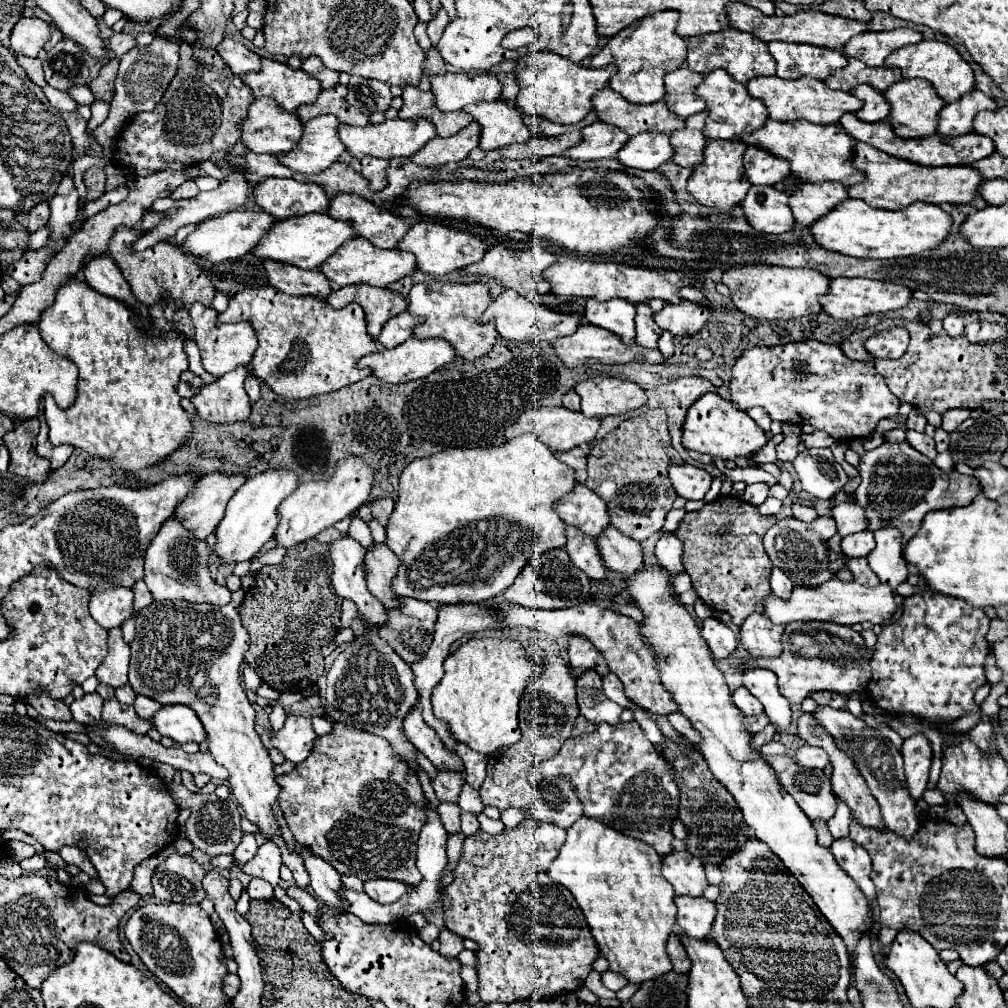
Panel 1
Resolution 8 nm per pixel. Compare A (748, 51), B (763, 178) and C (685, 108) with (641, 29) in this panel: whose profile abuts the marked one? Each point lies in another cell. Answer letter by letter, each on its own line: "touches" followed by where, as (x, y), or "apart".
A: touches (686, 50)
B: apart
C: touches (663, 79)

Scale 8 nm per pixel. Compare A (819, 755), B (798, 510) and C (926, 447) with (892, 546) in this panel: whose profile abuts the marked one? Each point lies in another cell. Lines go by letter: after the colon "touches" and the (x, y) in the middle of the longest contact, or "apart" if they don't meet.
A: apart
B: apart
C: apart

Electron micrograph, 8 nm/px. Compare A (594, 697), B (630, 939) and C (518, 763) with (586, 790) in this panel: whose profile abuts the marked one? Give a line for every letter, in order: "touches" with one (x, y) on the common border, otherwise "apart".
A: touches (608, 723)
B: touches (623, 833)
C: touches (556, 753)

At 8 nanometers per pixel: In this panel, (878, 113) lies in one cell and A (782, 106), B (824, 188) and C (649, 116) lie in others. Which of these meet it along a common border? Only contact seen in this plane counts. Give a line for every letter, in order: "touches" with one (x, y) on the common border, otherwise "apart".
A: touches (857, 99)
B: apart
C: apart

